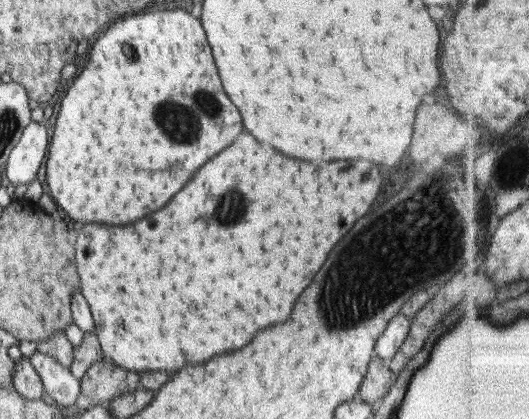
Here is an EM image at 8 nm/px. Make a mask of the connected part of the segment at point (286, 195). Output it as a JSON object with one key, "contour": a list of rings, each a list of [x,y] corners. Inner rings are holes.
{"contour":[[[243,132],[233,142],[233,146],[229,146],[227,150],[223,150],[221,154],[211,158],[205,166],[201,166],[197,170],[197,174],[193,176],[193,180],[187,182],[187,186],[179,194],[175,194],[171,198],[171,202],[167,202],[167,206],[163,206],[159,212],[149,214],[147,218],[143,218],[139,222],[133,222],[131,226],[85,224],[79,232],[79,236],[77,236],[77,242],[75,242],[74,265],[80,278],[79,289],[92,312],[95,323],[93,331],[98,336],[104,357],[112,360],[116,366],[135,372],[165,370],[171,373],[171,370],[179,370],[185,364],[203,364],[203,362],[209,360],[209,356],[241,350],[243,346],[247,346],[255,338],[255,334],[261,328],[269,328],[273,324],[285,322],[291,316],[295,300],[313,282],[315,274],[323,266],[323,262],[325,262],[327,254],[331,252],[331,248],[353,228],[353,224],[369,210],[369,206],[373,204],[373,200],[379,194],[379,186],[381,186],[379,166],[369,164],[369,162],[361,162],[361,166],[363,166],[361,172],[357,172],[359,164],[355,164],[355,162],[331,162],[329,172],[327,172],[327,168],[325,166],[321,168],[321,164],[313,166],[311,162],[289,158],[289,156],[273,150],[271,146],[259,144],[251,134]],[[315,176],[317,176],[317,184],[319,184],[317,194],[323,194],[323,198],[319,196],[317,210],[309,210],[309,198],[305,196],[305,188],[307,188],[307,184],[311,184],[315,180]]]}

